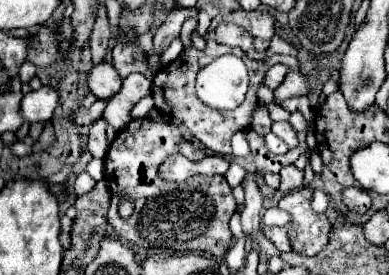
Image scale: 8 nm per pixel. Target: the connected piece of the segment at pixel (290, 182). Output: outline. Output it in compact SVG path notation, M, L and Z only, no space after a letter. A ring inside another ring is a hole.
M294 164L284 166L284 169L282 169L279 174L280 177L282 177L280 187L278 187L278 191L280 191L280 193L290 193L290 191L294 191L294 189L300 189L300 187L302 187L304 173L302 173L302 171L298 171Z

